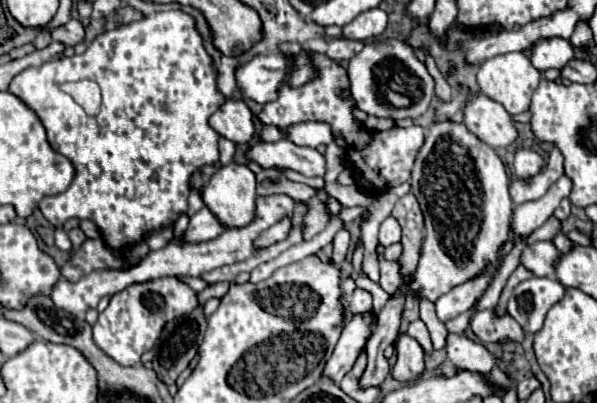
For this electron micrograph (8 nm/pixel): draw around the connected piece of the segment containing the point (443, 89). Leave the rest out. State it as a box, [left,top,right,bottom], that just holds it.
[424,51,451,102]

